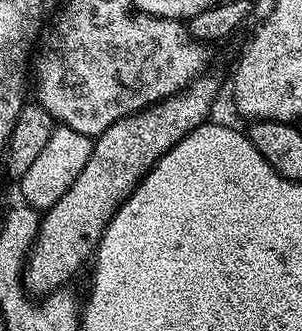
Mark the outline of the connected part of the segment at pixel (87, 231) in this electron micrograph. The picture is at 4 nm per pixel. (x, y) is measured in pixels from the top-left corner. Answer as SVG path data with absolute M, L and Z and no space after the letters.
M203 75L187 89L174 97L166 97L160 103L149 105L146 109L133 113L131 117L120 119L108 127L99 137L93 138L91 154L84 163L70 189L60 196L54 206L41 214L38 223L38 234L30 253L26 256L26 269L22 273L24 288L27 293L41 299L47 293L67 286L70 280L82 269L82 264L93 258L100 239L108 227L108 223L116 215L116 211L130 197L130 192L146 178L146 172L166 154L169 149L176 147L180 139L184 139L196 127L207 124L210 112L214 109L214 100L218 97L218 81L211 75Z

